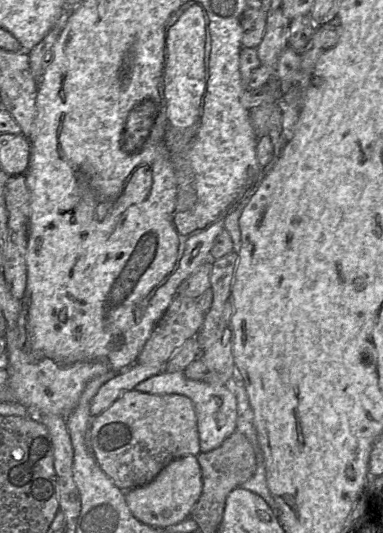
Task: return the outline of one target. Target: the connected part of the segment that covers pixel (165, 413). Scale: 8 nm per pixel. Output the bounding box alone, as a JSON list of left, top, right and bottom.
[89,391,200,490]

